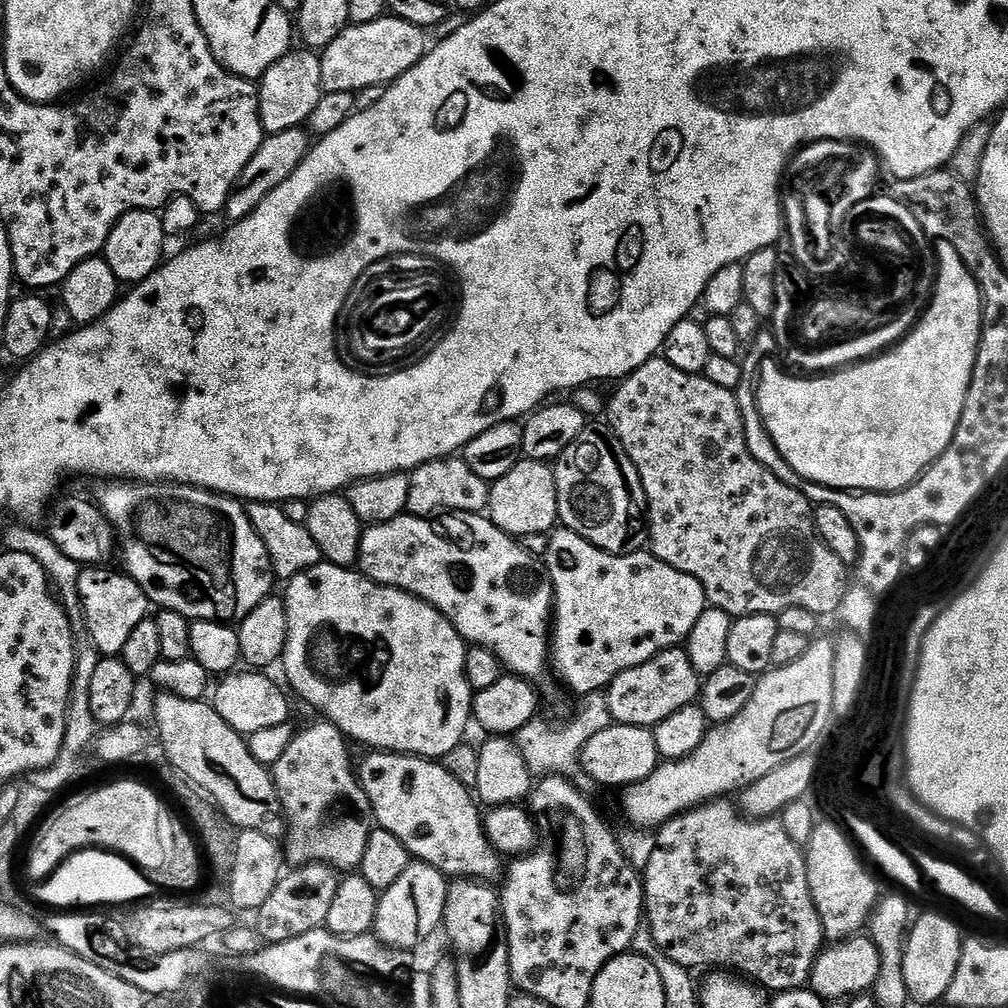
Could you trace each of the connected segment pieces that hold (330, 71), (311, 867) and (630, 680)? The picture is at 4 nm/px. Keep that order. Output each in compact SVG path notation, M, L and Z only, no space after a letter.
M391 14L369 24L353 24L345 28L344 33L334 38L320 56L324 92L361 94L367 88L383 89L424 57L424 36L425 29Z
M301 864L291 870L293 872L285 871L281 875L274 886L274 894L270 894L255 913L254 927L268 946L290 942L315 928L324 928L326 914L330 914L330 906L338 895L342 876L329 864Z
M677 646L615 676L606 689L608 710L615 723L652 728L670 714L689 707L699 697L701 687L701 677L693 670L687 651Z

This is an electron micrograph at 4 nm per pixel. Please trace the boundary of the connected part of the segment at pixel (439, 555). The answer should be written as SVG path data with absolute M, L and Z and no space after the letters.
M472 514L467 517L468 520L468 540L472 544L459 544L456 540L451 540L448 536L443 536L438 529L432 525L431 519L423 516L402 515L394 518L385 524L374 524L364 529L364 537L360 540L360 559L358 561L359 571L363 572L368 579L374 581L376 584L384 584L387 588L401 588L402 591L408 592L411 596L417 596L418 599L426 601L427 604L432 604L441 612L451 624L456 627L458 634L469 645L485 648L490 650L499 658L501 665L509 673L523 676L525 678L536 678L543 668L546 668L546 661L549 659L550 650L548 641L550 638L550 617L554 611L552 606L552 585L548 583L547 579L542 578L536 573L536 568L532 565L532 560L528 557L527 552L519 548L517 541L504 533L501 528L496 528L492 521L480 514Z

